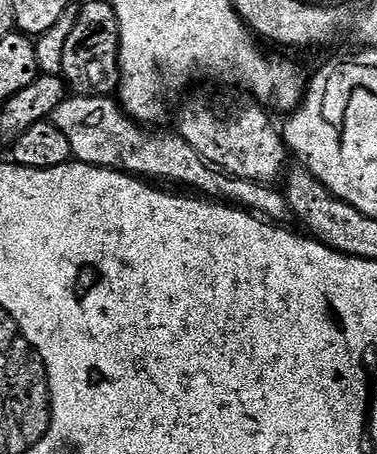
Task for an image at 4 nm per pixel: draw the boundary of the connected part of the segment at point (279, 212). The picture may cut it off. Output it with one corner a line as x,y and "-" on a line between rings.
69,95
63,103
59,103
59,107
54,111
51,118
52,123
55,127
59,127
59,131
63,131
63,135
67,135
67,143
71,143
71,151
73,152
74,158
82,165
94,165
100,169
116,169
123,173
128,173
132,176
139,177
142,179
152,179
157,183
165,183
161,181
174,181
177,185
186,185
186,190
192,191
194,194
200,195
206,199
216,199
218,202
226,205
236,205
238,209
246,209
248,213
256,213
259,217
264,217
266,221
272,221
274,223
285,223
290,220
291,214
289,212
289,204
285,198
284,192
280,188
274,187
273,185
264,185
259,183
255,179
239,179
235,175
230,173
224,173
221,169
216,169
207,159
203,159
203,155
199,155
199,151
195,151
195,147
191,147
191,143
187,143
187,139
183,139
181,134
176,131
170,131
170,133
157,133
161,131
154,131
152,128
146,127
141,124
140,121
135,121
129,117
124,109
121,108
120,104
112,96
107,97
82,97
80,95

